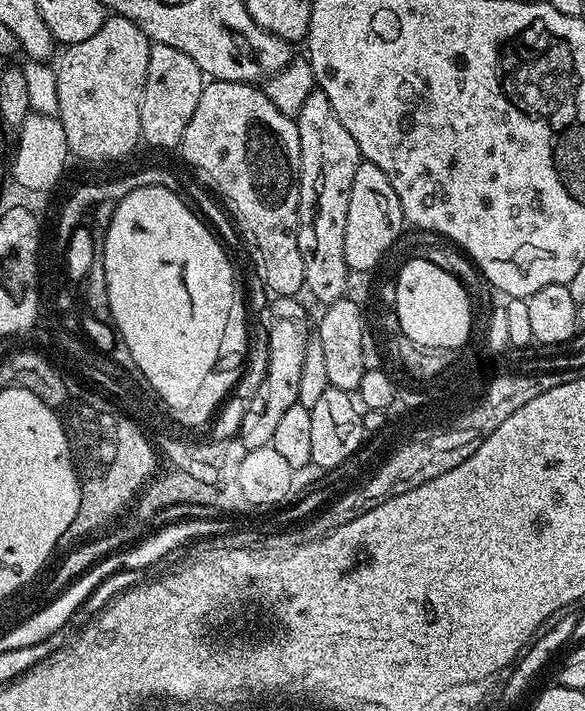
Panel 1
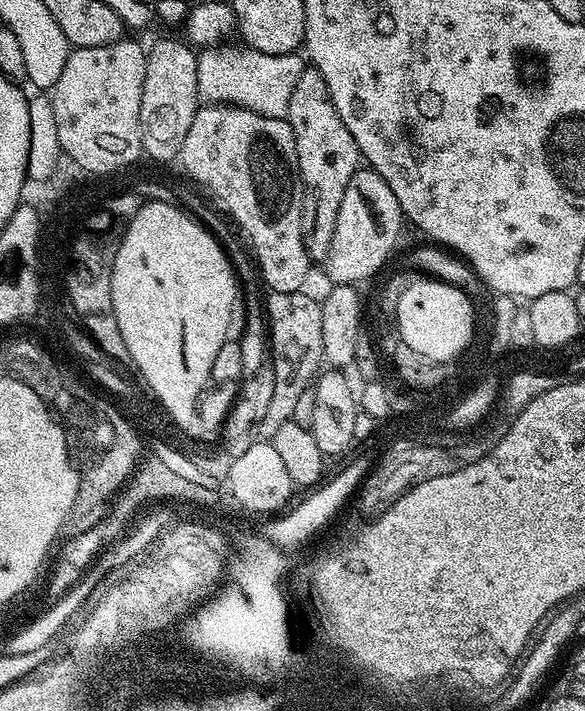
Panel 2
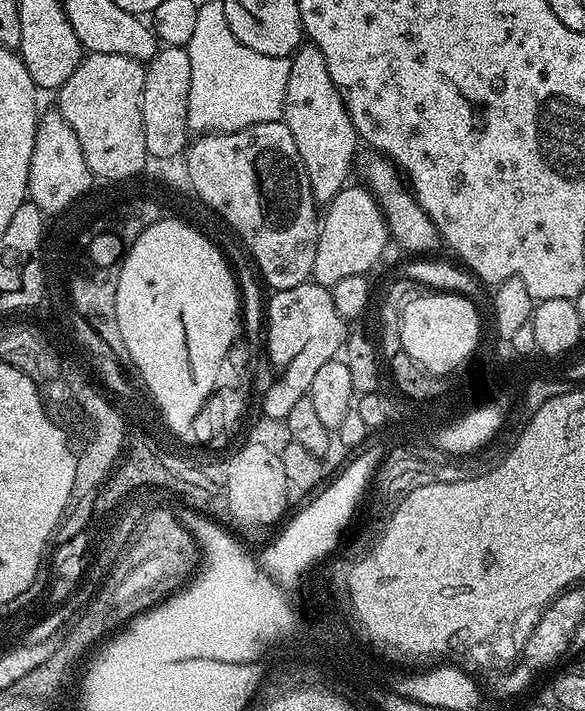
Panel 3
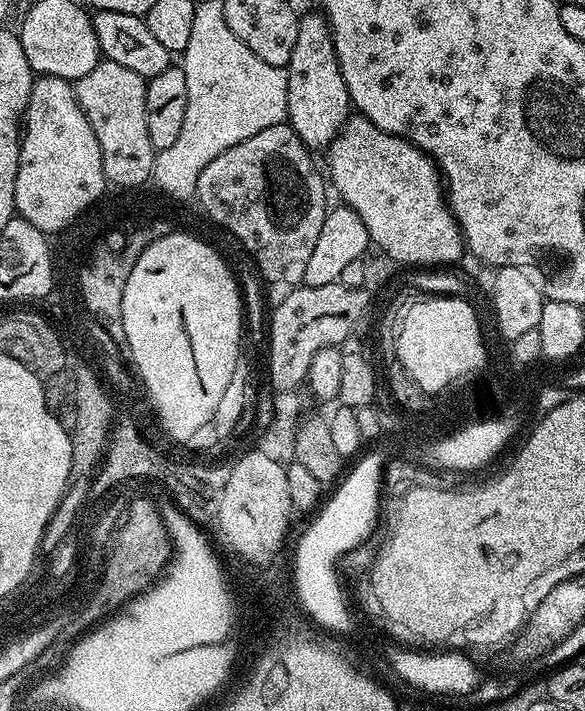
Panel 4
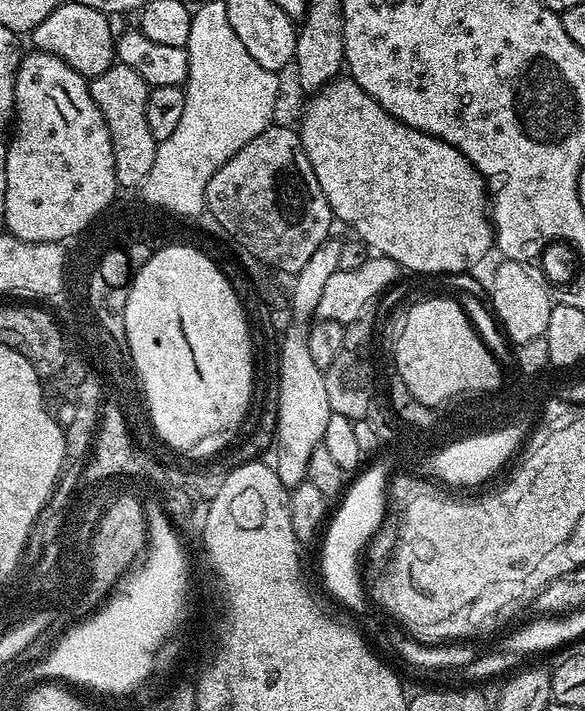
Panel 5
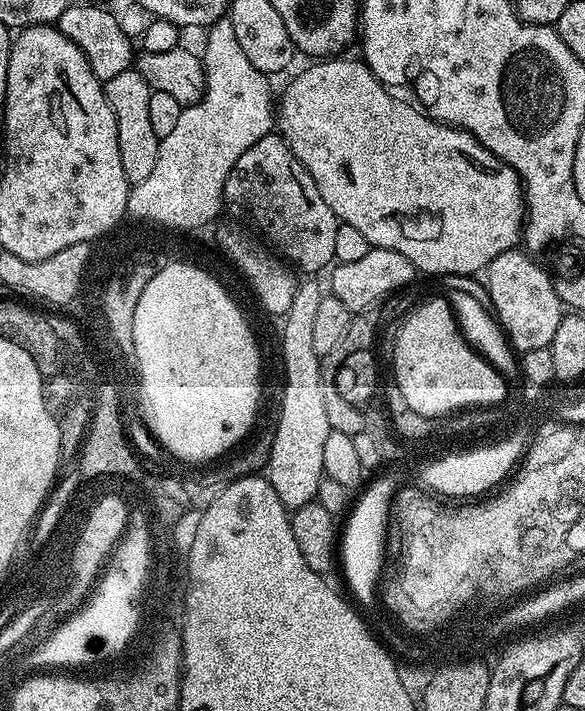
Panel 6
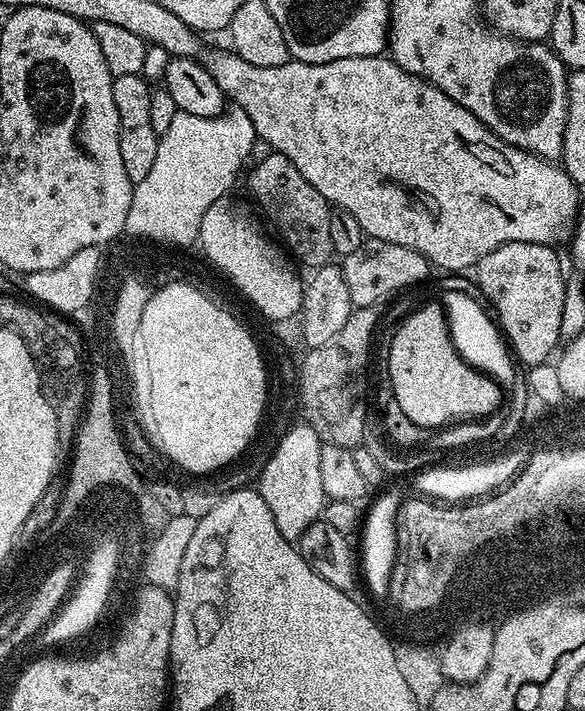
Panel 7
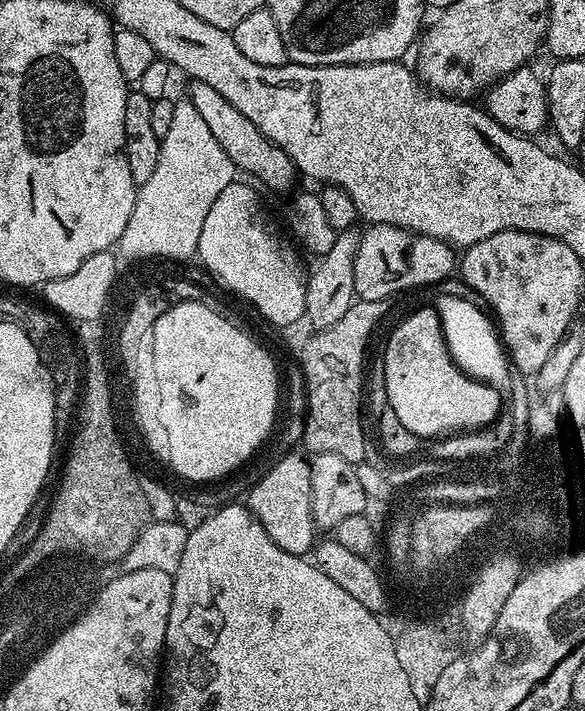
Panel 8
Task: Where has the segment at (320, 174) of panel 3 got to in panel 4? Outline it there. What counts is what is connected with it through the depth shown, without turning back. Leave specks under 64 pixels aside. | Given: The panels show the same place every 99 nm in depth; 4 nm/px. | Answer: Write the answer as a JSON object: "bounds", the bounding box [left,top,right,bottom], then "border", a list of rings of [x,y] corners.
{"bounds":[287,10,350,150],"border":[[[319,10],[303,13],[298,22],[298,42],[288,63],[288,118],[287,123],[302,138],[308,149],[327,150],[350,115],[350,101],[346,82],[338,66],[338,54],[332,41],[332,27]]]}

